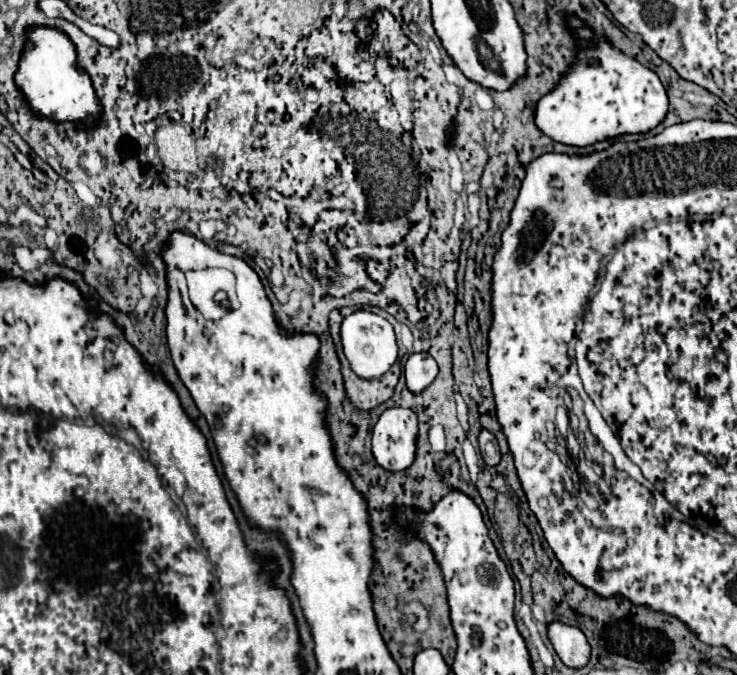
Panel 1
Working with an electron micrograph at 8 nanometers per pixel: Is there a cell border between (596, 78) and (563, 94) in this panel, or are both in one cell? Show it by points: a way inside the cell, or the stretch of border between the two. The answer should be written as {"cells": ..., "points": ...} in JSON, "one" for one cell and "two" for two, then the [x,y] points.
{"cells":"one","points":[[583,80]]}

